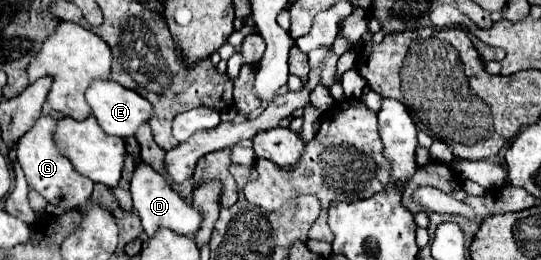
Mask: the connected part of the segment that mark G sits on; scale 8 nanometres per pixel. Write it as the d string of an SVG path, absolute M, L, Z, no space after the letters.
M43 110L41 116L37 118L37 122L33 124L33 128L19 138L17 160L25 172L29 186L33 186L41 196L45 196L45 200L49 204L61 206L65 210L75 210L75 208L89 204L89 196L93 192L93 182L89 178L81 176L73 168L71 160L57 148L55 128L57 128L57 118L51 112Z

